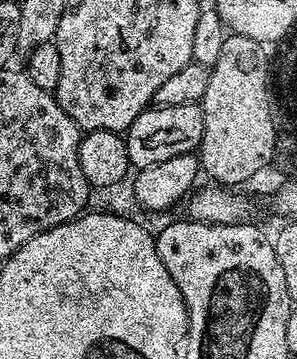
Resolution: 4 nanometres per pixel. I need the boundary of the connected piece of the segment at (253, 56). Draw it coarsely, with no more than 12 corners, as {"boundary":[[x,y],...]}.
{"boundary":[[230,34],[202,101],[200,166],[244,186],[273,163],[265,45]]}

